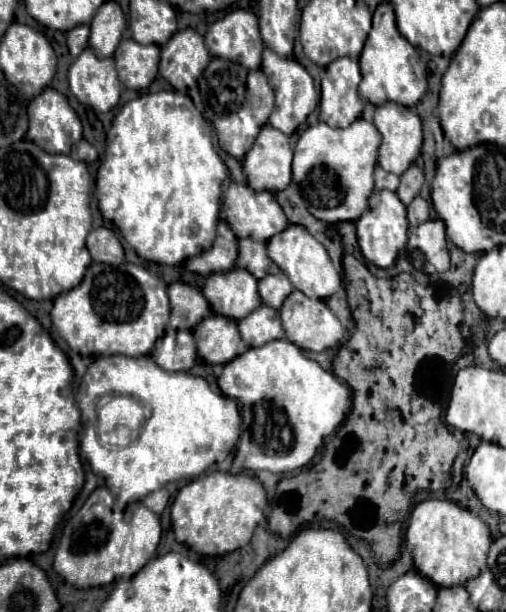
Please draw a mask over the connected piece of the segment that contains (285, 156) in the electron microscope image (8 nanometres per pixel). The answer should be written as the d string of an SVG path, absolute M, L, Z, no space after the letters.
M266 124L260 130L254 146L246 152L242 166L244 166L248 186L252 190L270 190L270 192L284 190L292 180L292 148L290 148L288 136L284 136L280 130Z

